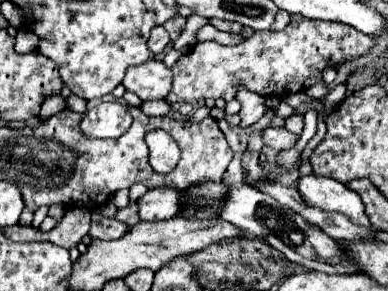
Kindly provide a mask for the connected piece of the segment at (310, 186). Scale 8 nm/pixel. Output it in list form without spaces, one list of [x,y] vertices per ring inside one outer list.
[[[311,174],[311,176],[301,176],[295,182],[295,188],[299,190],[301,198],[309,206],[319,206],[329,212],[341,212],[361,226],[367,226],[367,228],[371,226],[371,222],[365,216],[365,206],[361,198],[345,184],[333,178],[321,178]]]

